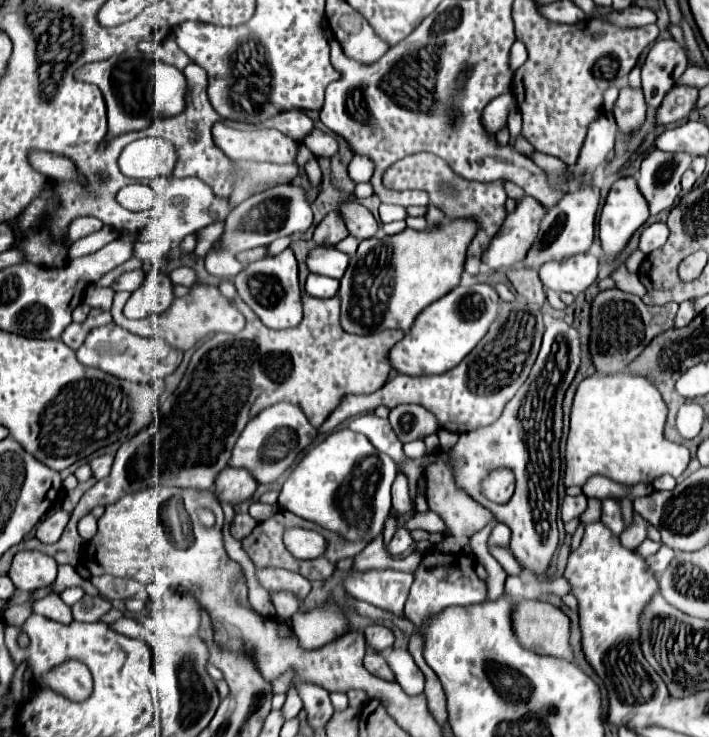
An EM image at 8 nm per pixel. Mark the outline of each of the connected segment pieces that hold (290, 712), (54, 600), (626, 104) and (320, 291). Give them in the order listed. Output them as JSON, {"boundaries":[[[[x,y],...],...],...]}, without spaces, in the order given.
{"boundaries":[[[[291,687],[291,689],[289,689],[289,693],[287,693],[287,701],[285,701],[285,705],[283,705],[285,719],[295,717],[295,715],[301,711],[301,707],[303,707],[303,703],[301,703],[301,699],[297,697],[297,691]]],[[[49,595],[45,599],[39,599],[39,601],[33,601],[31,605],[33,613],[39,613],[39,615],[45,615],[53,621],[61,621],[65,623],[67,621],[67,605],[61,601],[59,595]]],[[[623,87],[617,99],[617,105],[613,109],[615,121],[619,125],[619,131],[625,135],[637,133],[645,123],[645,99],[641,91]]],[[[311,273],[305,283],[305,291],[313,297],[333,297],[339,291],[339,281]]]]}

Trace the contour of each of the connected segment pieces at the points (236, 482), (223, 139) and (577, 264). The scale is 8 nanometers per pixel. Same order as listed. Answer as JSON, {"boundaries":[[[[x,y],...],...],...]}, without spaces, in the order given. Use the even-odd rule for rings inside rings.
{"boundaries":[[[[225,467],[223,473],[217,475],[217,481],[215,481],[217,499],[229,501],[233,505],[247,501],[255,493],[255,489],[257,489],[257,481],[247,469]]],[[[221,121],[213,125],[213,139],[215,145],[231,159],[289,163],[297,149],[297,143],[277,129],[239,131]]],[[[583,253],[581,257],[571,257],[569,261],[551,261],[539,269],[543,285],[553,291],[567,291],[573,295],[585,293],[597,279],[597,257],[593,253]]]]}

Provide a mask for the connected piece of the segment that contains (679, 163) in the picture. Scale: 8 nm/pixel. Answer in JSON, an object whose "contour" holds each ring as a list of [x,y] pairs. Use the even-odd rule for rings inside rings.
{"contour":[[[651,151],[641,163],[639,191],[649,205],[651,217],[671,209],[681,193],[681,175],[689,169],[691,157],[687,153],[659,153]]]}

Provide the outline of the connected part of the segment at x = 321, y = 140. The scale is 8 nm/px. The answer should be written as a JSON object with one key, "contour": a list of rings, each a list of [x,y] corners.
{"contour":[[[315,129],[309,137],[305,137],[305,145],[315,157],[333,157],[339,153],[339,143],[335,137]]]}

